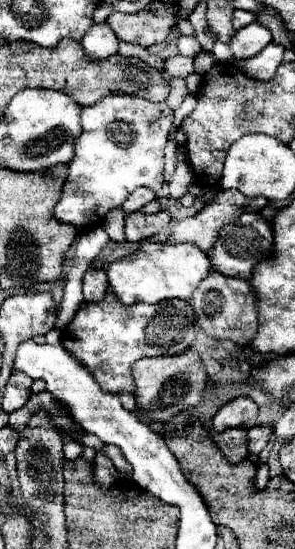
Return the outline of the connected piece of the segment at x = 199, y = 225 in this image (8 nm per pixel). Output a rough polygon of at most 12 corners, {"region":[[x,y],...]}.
{"region":[[220,191],[198,215],[172,227],[170,243],[214,247],[218,231],[264,197]]}

